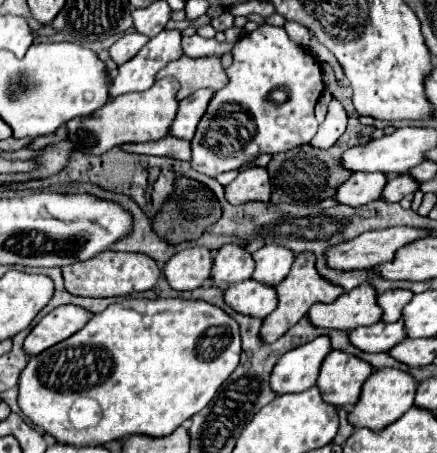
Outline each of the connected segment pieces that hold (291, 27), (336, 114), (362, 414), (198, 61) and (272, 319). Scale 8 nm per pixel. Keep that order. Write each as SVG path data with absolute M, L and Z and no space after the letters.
M286 20L284 30L288 32L288 36L290 36L296 44L300 44L300 46L308 48L310 32L308 32L308 28L306 28L306 26L302 26L302 24L298 24L298 22L292 22L292 20Z
M334 98L330 104L328 104L328 116L326 120L320 124L316 136L312 138L312 146L316 148L330 148L340 136L342 132L346 130L346 110L342 108L342 104Z
M382 368L368 376L368 380L362 384L362 394L358 402L354 404L352 412L348 414L348 422L354 428L370 428L374 432L384 430L392 422L396 422L406 410L412 408L412 396L416 392L416 380L396 368Z
M180 56L178 60L172 60L170 64L164 66L164 70L158 72L158 78L176 78L180 82L180 92L178 92L178 100L180 96L188 98L190 94L194 94L200 88L212 88L212 90L220 90L228 84L228 76L220 64L220 56L204 56L204 58L188 58L188 56Z
M306 252L304 256L296 256L292 268L290 268L290 274L276 286L276 294L278 294L278 306L276 310L272 312L272 316L264 318L262 322L262 328L260 328L260 340L266 342L266 344L272 344L276 342L288 328L292 328L302 316L306 316L308 308L316 302L322 302L322 304L330 304L334 302L344 290L330 284L328 280L324 280L320 274L316 274L316 266L314 266L314 256L312 252Z

